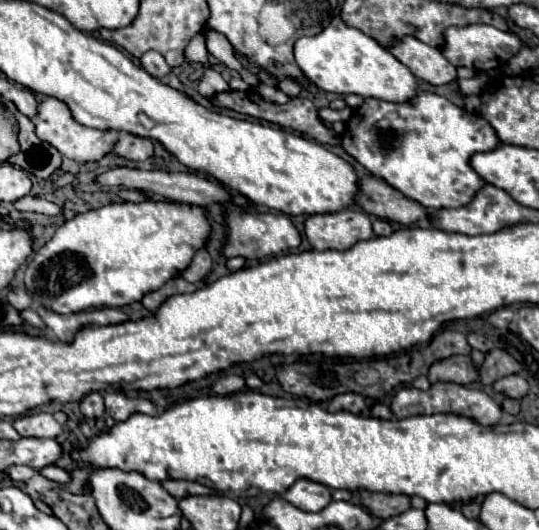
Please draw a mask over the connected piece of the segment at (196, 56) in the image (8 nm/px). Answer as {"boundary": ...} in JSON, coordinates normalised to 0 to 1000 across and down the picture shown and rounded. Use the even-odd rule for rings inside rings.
{"boundary":[[[375,60],[364,64],[364,68],[349,79],[349,91],[341,91],[341,106],[345,106],[349,117],[371,117],[371,113],[378,113],[378,106],[382,106],[382,117],[386,117],[386,98],[382,98],[382,83],[378,83]]]}

